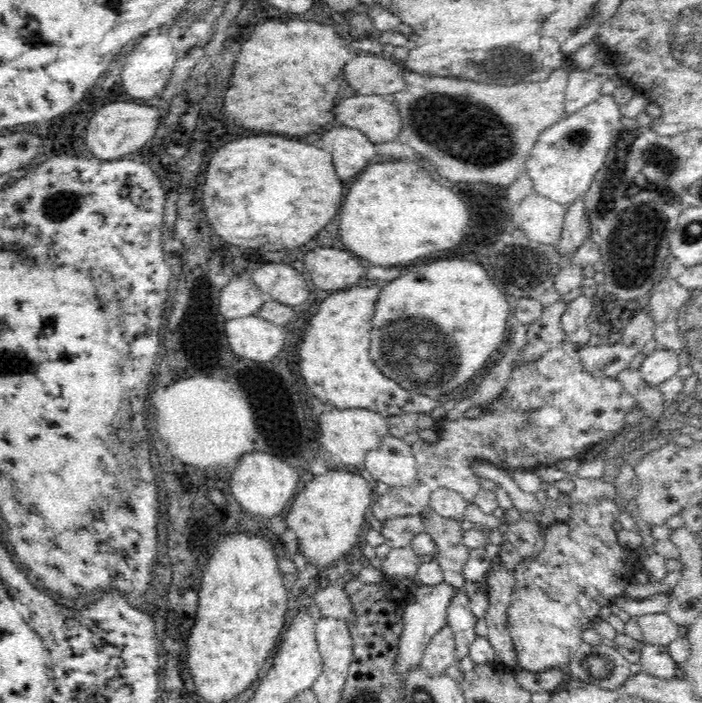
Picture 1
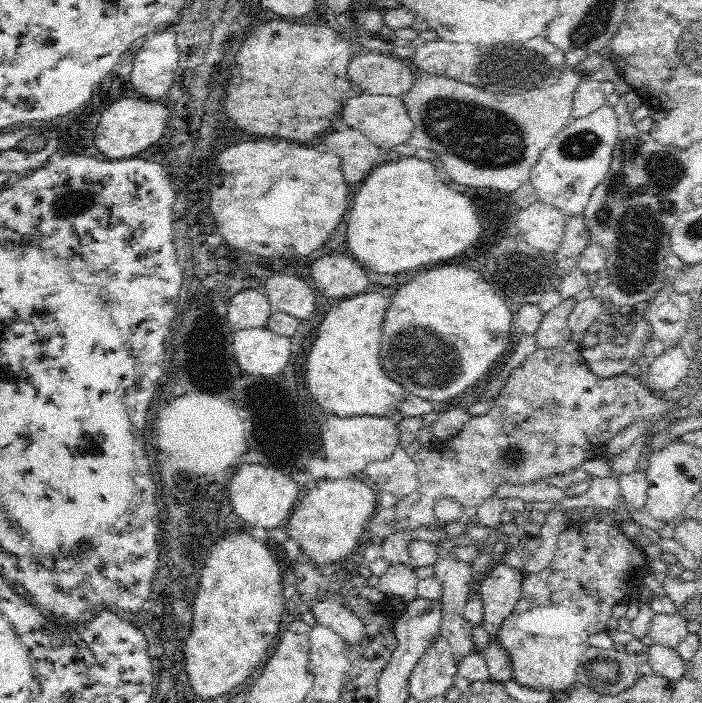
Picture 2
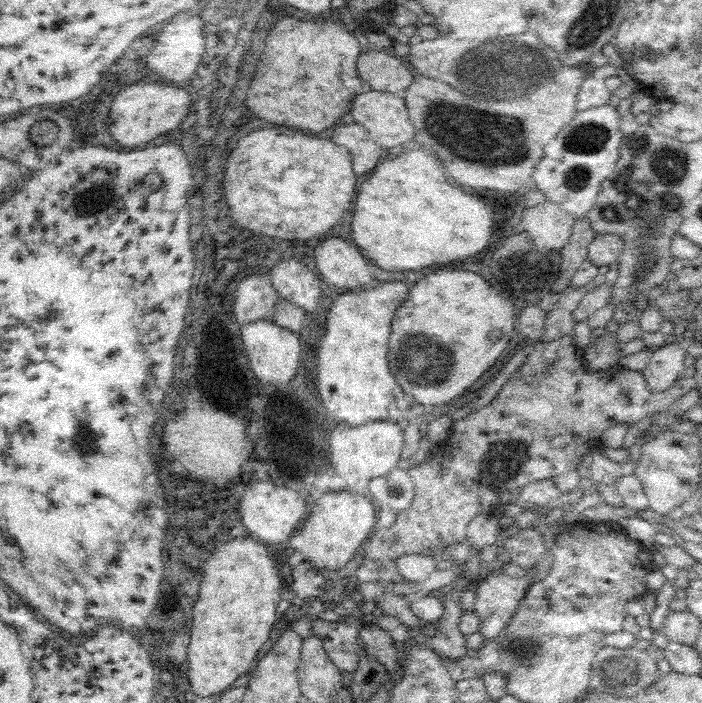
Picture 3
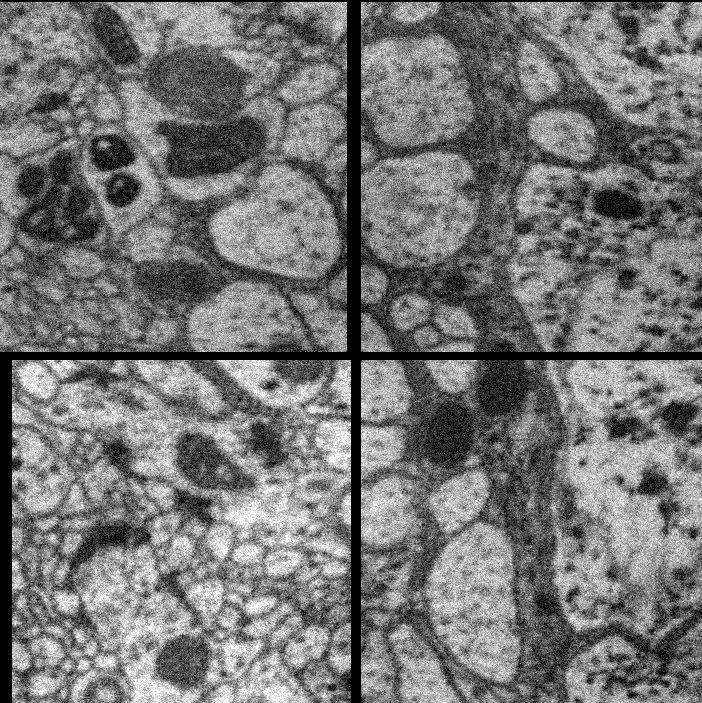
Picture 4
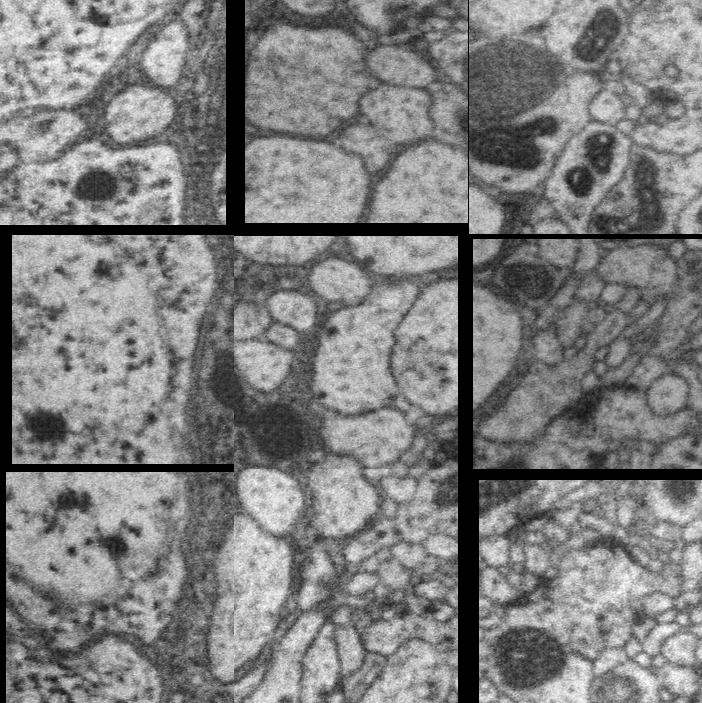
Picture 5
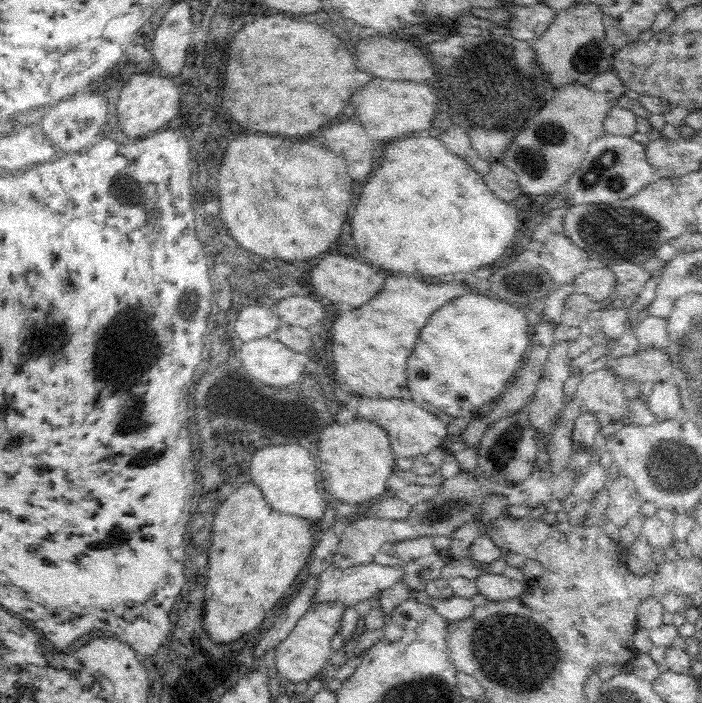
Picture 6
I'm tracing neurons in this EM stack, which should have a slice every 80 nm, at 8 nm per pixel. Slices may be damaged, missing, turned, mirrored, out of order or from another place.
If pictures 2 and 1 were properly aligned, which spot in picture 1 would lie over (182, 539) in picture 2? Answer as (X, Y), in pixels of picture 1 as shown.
(189, 529)

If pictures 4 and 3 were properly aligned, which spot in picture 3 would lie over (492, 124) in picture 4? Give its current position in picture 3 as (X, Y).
(231, 105)

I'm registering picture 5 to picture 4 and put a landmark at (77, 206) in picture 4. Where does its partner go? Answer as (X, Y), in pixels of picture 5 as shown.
(618, 200)

